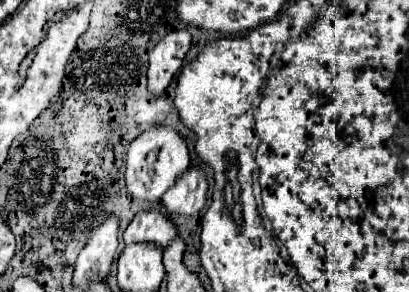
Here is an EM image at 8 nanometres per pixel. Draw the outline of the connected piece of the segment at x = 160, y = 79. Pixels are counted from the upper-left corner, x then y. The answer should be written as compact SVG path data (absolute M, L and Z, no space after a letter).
M171 30L163 40L159 40L149 52L149 90L155 96L161 96L165 88L171 84L173 76L183 66L183 58L191 46L189 30Z

